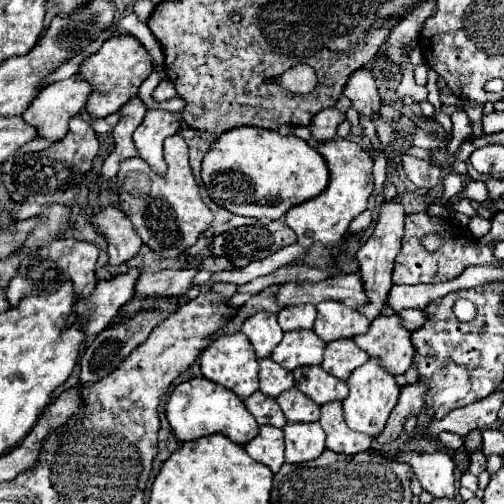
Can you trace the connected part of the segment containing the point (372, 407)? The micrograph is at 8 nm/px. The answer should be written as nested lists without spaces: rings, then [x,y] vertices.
[[[371,357],[371,359],[367,359],[367,363],[357,367],[351,373],[351,377],[347,379],[347,385],[349,385],[349,395],[343,401],[343,411],[345,411],[347,425],[351,429],[355,429],[355,431],[361,431],[361,433],[367,433],[371,437],[377,437],[383,431],[393,407],[399,401],[401,387],[397,385],[395,377],[381,365],[379,357]]]

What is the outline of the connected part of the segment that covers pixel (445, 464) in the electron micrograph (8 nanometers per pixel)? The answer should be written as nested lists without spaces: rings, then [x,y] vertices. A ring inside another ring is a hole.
[[[433,451],[433,453],[395,453],[399,461],[409,463],[415,471],[417,479],[421,481],[423,489],[429,491],[433,497],[455,497],[455,477],[453,469],[455,463],[445,451]]]

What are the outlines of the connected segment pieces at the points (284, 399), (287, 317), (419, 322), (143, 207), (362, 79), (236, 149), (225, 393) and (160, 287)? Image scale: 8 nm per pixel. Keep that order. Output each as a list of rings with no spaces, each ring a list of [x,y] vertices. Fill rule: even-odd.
[[[291,387],[277,397],[279,407],[283,409],[287,421],[291,423],[311,423],[319,421],[319,405],[311,401],[305,393]]]
[[[293,305],[293,307],[283,307],[277,313],[277,317],[283,331],[311,329],[317,317],[317,309],[315,305]]]
[[[407,309],[407,311],[399,313],[399,315],[403,315],[403,321],[405,321],[403,325],[407,325],[409,331],[421,329],[427,323],[427,315],[425,315],[423,309]]]
[[[171,135],[165,139],[165,161],[169,167],[165,175],[157,175],[141,157],[121,161],[117,191],[119,205],[131,219],[135,233],[143,239],[143,243],[163,257],[175,257],[195,245],[197,237],[213,221],[213,215],[199,195],[199,187],[189,165],[189,147],[181,135]]]
[[[357,69],[355,73],[349,75],[349,81],[343,89],[343,95],[353,101],[353,107],[361,115],[371,115],[381,107],[381,97],[375,85],[375,77],[369,69]]]
[[[235,127],[219,137],[201,163],[201,175],[209,197],[235,215],[255,219],[279,219],[293,205],[319,195],[329,183],[325,159],[307,141],[295,135],[279,135],[269,129]]]
[[[195,377],[179,383],[165,405],[165,415],[179,441],[193,441],[203,435],[223,433],[233,443],[245,445],[259,433],[259,425],[251,417],[251,413],[247,413],[243,401],[223,385],[213,383],[205,377]]]
[[[163,269],[157,273],[143,271],[137,279],[135,299],[147,297],[147,293],[171,293],[185,295],[193,287],[193,277],[199,269]]]

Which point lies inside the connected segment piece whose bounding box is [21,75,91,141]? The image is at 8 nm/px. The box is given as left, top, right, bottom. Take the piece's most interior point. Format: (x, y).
(57, 103)

